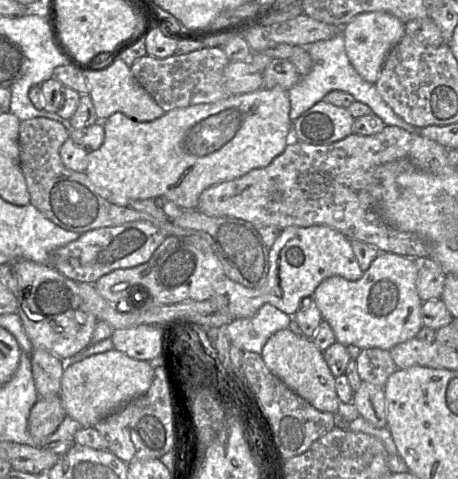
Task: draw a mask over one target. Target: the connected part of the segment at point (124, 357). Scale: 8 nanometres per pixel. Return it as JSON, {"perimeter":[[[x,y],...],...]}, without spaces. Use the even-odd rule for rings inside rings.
{"perimeter":[[[111,349],[71,364],[63,370],[59,393],[66,415],[82,427],[94,427],[149,390],[154,378],[154,363],[133,359],[123,352]]]}

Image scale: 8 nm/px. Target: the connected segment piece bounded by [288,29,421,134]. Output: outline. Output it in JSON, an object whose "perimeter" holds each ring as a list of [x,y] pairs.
{"perimeter":[[[342,29],[341,32],[333,38],[315,42],[305,48],[313,61],[313,66],[308,75],[301,77],[298,83],[288,90],[290,100],[289,117],[292,122],[316,103],[322,101],[329,92],[344,91],[351,94],[355,101],[369,106],[372,109],[372,114],[381,118],[386,125],[396,126],[409,133],[419,134],[419,129],[421,128],[416,128],[400,118],[382,99],[377,91],[376,85],[365,81],[356,72],[345,50]]]}

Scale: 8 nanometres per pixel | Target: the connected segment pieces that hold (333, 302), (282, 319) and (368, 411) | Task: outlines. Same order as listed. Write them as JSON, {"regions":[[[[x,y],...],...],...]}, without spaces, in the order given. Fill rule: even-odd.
{"regions":[[[[380,252],[360,279],[349,281],[340,276],[332,276],[323,280],[313,293],[322,319],[331,326],[336,341],[345,346],[354,345],[360,349],[379,348],[391,350],[394,346],[416,337],[423,327],[421,319],[420,299],[416,281],[418,269],[415,260],[388,252]]],[[[266,303],[253,316],[234,319],[226,327],[231,342],[242,351],[261,354],[267,340],[277,331],[287,329],[292,316]]],[[[362,381],[354,391],[352,403],[360,416],[378,428],[387,426],[384,387]]]]}

